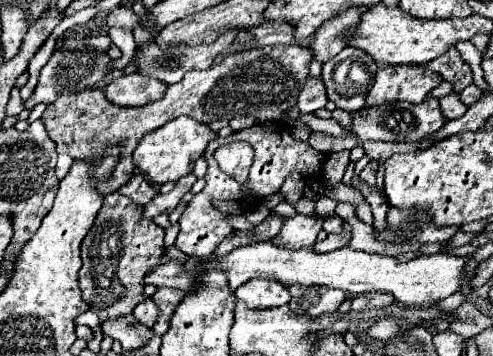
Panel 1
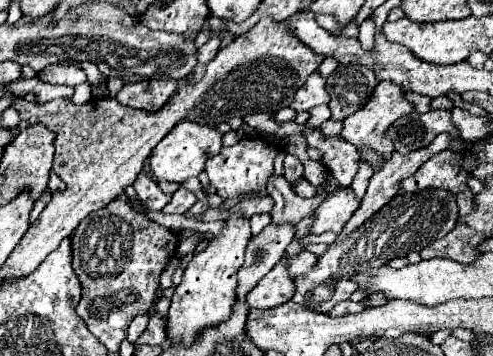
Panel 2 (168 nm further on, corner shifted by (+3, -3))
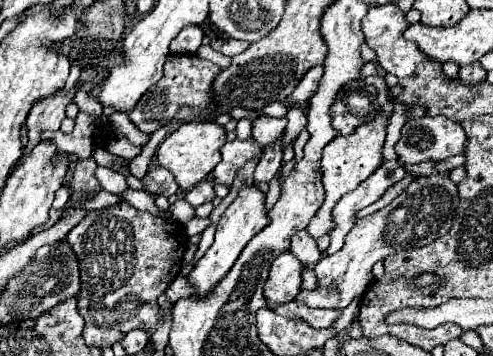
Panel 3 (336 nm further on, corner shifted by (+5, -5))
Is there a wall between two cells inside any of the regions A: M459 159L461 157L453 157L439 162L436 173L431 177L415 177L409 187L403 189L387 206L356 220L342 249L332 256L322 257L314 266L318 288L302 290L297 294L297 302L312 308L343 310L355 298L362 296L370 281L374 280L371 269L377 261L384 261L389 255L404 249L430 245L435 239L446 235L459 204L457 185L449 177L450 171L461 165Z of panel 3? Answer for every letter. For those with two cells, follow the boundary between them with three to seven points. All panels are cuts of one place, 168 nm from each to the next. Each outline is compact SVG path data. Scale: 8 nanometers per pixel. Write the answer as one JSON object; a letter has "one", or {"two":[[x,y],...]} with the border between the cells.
{"A":"one"}

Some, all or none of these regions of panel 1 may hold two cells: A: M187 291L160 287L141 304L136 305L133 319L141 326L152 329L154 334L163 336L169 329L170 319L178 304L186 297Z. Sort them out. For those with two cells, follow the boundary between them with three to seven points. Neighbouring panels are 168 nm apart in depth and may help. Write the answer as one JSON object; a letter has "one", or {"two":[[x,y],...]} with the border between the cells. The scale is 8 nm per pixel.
{"A":{"two":[[151,297],[158,310],[157,317],[151,326],[152,328]]}}

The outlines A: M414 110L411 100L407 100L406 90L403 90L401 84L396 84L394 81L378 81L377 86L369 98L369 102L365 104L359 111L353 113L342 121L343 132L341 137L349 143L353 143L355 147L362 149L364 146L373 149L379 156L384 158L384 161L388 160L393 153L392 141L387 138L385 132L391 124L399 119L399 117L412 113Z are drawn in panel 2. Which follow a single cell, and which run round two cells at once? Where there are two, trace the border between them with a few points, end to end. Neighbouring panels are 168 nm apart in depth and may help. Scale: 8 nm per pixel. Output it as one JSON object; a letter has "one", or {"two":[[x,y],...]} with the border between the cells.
{"A":"one"}

